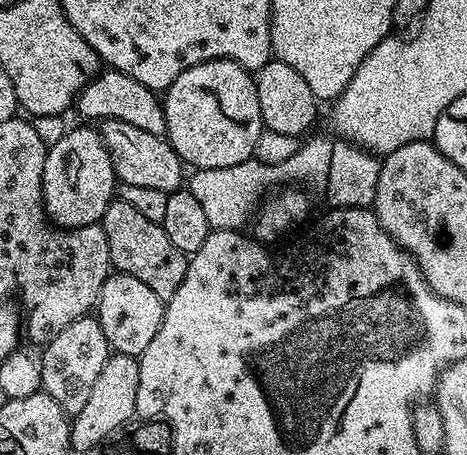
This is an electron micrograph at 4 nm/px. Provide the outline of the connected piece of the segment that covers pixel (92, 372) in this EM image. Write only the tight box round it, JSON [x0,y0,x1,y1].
[38,315,110,415]

